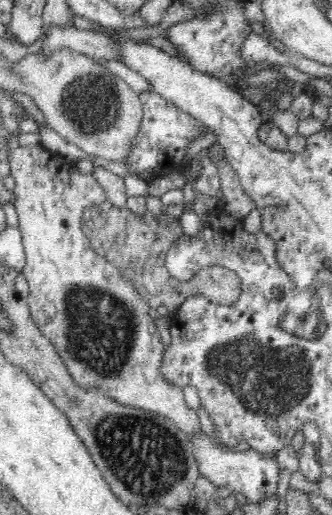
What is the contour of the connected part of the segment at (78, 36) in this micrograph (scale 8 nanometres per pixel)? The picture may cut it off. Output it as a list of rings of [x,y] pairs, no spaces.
[[[49,25],[44,29],[45,42],[40,53],[53,55],[63,48],[71,48],[89,58],[103,61],[120,61],[119,44],[101,32],[79,30],[73,25]]]

